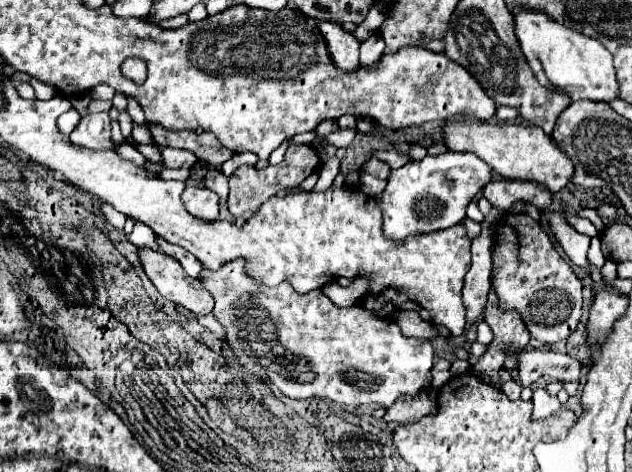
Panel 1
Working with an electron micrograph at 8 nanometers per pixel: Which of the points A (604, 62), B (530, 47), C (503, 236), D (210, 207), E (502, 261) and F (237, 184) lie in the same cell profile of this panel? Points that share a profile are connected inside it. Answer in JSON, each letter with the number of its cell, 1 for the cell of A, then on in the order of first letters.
{"A":1,"B":1,"C":2,"D":3,"E":2,"F":4}

